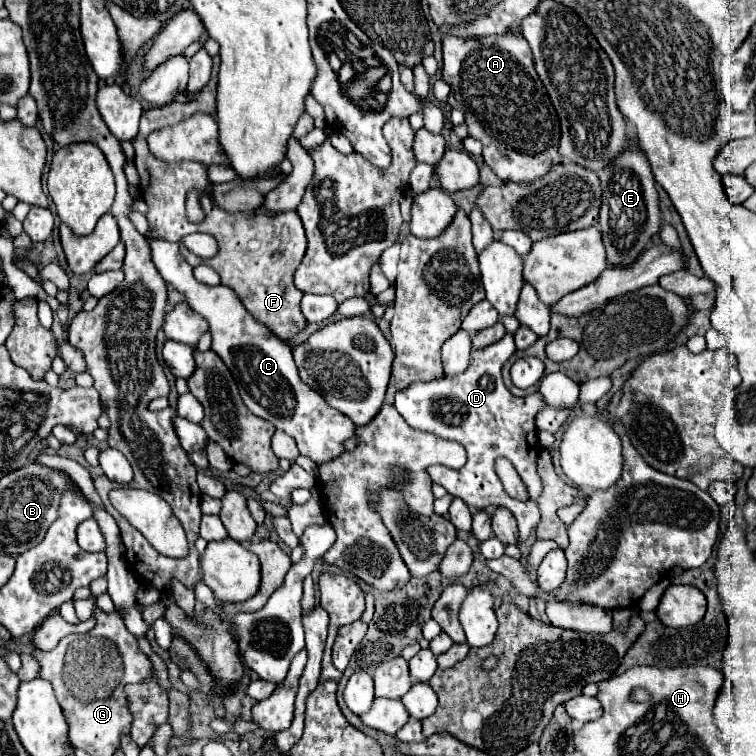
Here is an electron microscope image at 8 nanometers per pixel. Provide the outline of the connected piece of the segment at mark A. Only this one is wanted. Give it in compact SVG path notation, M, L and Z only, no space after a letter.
M510 30L502 36L482 36L482 38L456 38L444 36L444 66L442 80L450 86L448 104L458 108L466 116L468 136L476 138L484 146L484 162L494 170L494 174L504 182L532 182L548 174L556 164L562 162L558 154L560 146L560 120L552 102L546 94L544 84L540 82L532 52L528 42L518 30Z

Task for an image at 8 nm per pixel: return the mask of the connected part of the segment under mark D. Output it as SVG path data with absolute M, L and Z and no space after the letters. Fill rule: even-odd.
M506 334L500 342L486 346L482 350L472 352L470 368L458 376L444 376L432 382L416 382L406 390L396 392L396 410L400 416L418 430L434 432L436 436L444 436L448 440L458 440L466 452L468 462L460 470L450 470L446 466L430 466L428 474L434 484L440 484L448 490L448 494L462 498L468 506L506 506L518 520L518 546L522 546L530 534L536 530L540 522L538 498L542 492L542 480L536 472L536 458L540 452L538 430L536 430L536 414L544 408L542 396L536 392L534 396L518 398L508 392L502 382L502 366L514 352L512 334ZM508 458L518 470L520 478L528 486L528 500L514 500L506 494L496 470L494 460Z

